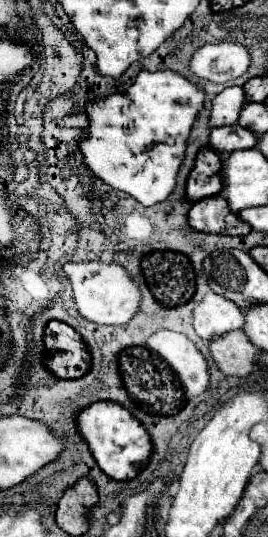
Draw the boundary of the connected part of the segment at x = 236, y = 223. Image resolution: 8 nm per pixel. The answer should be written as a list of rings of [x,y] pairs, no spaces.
[[[222,195],[206,197],[196,201],[188,215],[190,225],[196,231],[204,233],[222,233],[222,235],[248,235],[252,229],[236,213],[230,213],[226,199]]]

